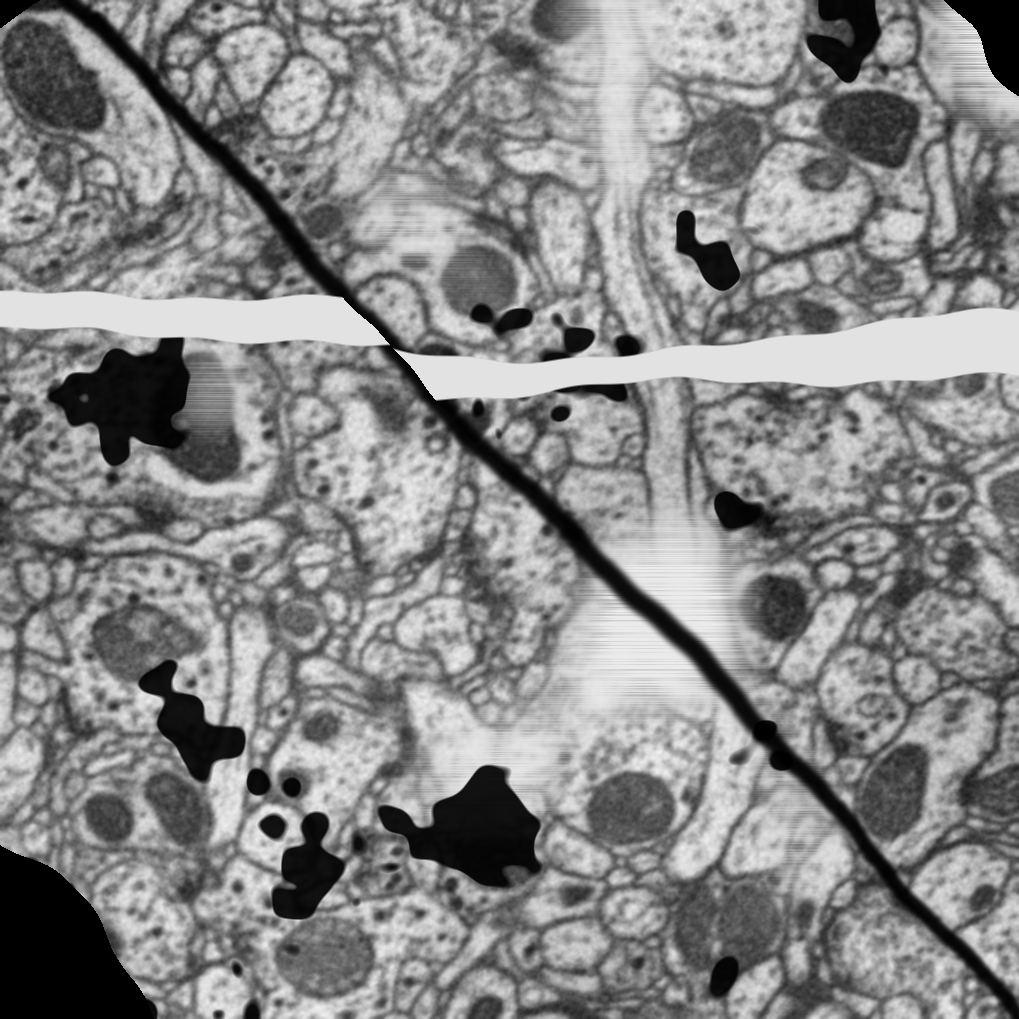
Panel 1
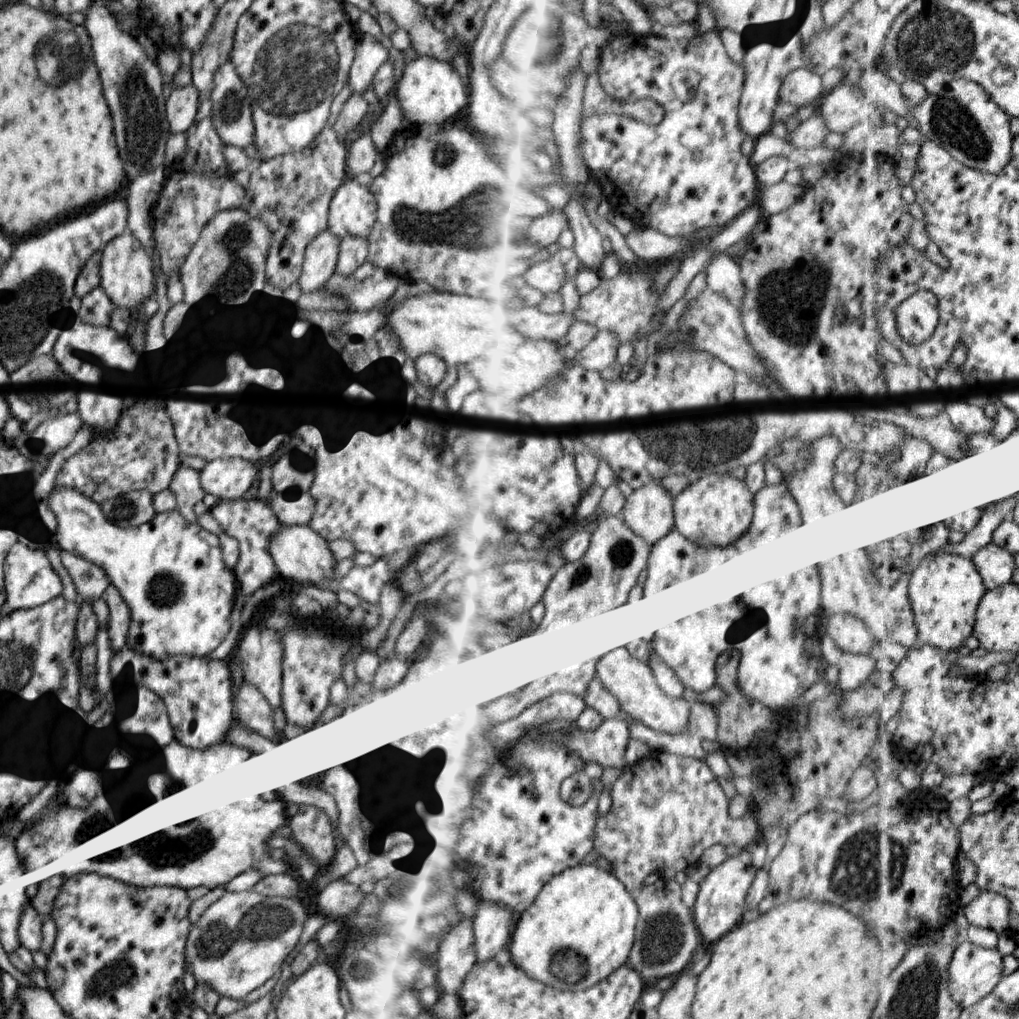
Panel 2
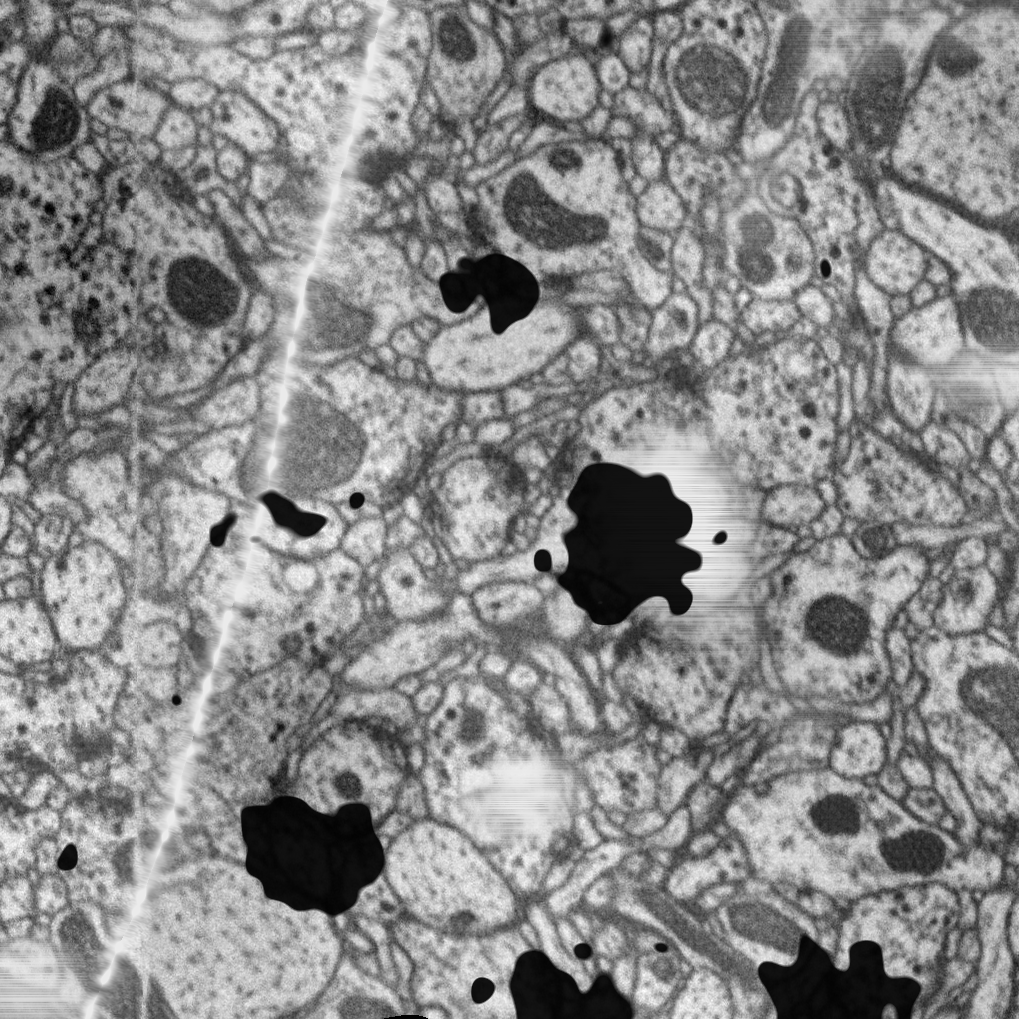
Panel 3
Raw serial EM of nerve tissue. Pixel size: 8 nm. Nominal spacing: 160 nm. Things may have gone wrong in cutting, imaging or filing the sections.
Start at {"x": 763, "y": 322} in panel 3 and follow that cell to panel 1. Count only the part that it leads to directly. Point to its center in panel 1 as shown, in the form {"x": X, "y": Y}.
{"x": 573, "y": 854}

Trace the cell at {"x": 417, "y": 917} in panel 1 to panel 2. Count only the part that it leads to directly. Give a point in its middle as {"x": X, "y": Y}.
{"x": 293, "y": 54}

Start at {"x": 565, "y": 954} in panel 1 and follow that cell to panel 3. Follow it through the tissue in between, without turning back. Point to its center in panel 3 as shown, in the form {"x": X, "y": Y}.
{"x": 895, "y": 264}

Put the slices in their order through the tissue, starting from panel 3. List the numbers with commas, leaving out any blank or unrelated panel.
3, 2, 1

